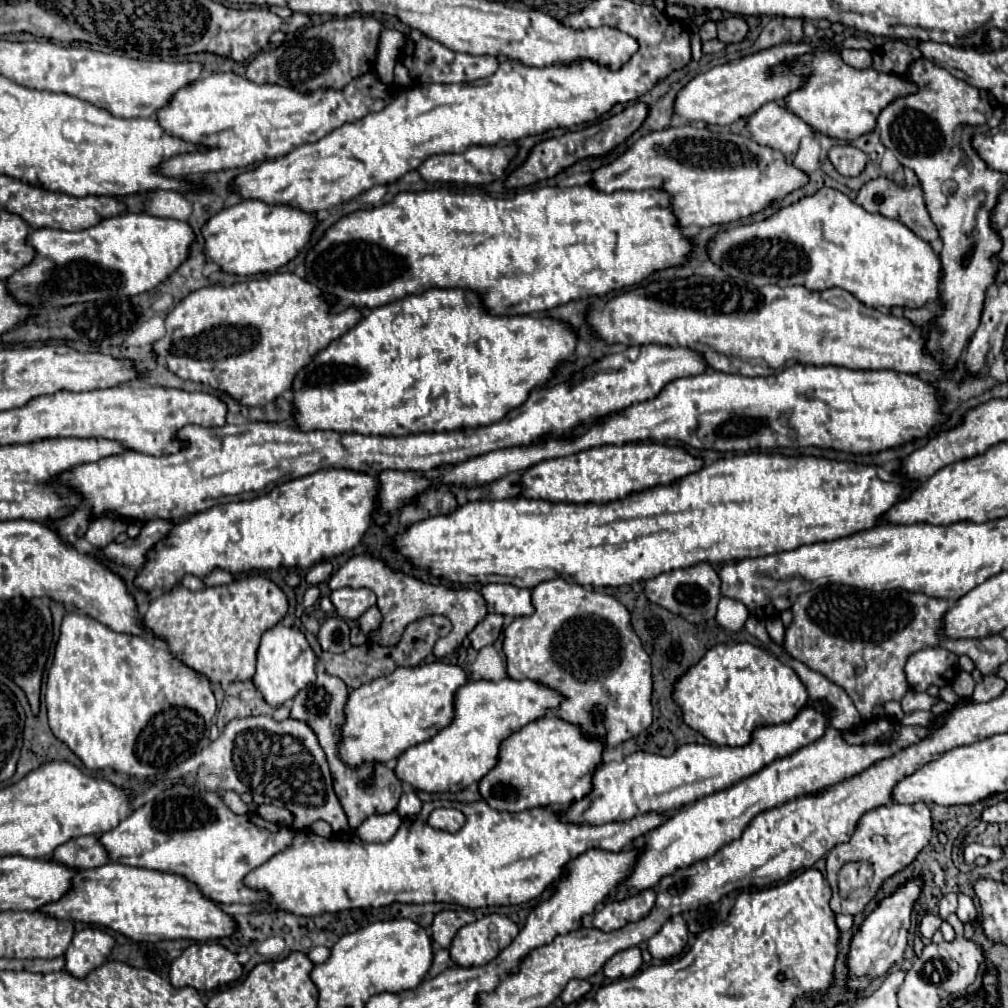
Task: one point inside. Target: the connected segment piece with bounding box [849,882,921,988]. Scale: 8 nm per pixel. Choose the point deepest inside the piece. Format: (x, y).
(881, 940)

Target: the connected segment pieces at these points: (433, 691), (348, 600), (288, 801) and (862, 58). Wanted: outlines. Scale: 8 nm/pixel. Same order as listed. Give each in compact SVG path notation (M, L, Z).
M431 662L415 668L397 668L389 676L359 686L349 694L345 706L347 722L339 746L341 760L349 766L357 766L363 760L389 762L407 748L431 740L453 722L455 692L467 682L471 682L469 674L461 666Z
M341 588L331 592L333 596L333 604L339 612L341 618L349 618L349 620L357 620L365 610L369 610L371 606L375 606L377 598L371 590L367 588Z
M249 716L231 720L221 736L203 752L191 756L165 778L183 776L185 784L199 784L205 790L251 792L255 804L273 804L293 814L293 828L305 830L317 820L331 824L333 832L349 830L347 816L333 792L333 778L317 736L299 720L275 722L271 716Z
M845 50L841 54L841 58L845 60L845 64L849 62L849 65L856 69L871 67L871 52L867 52L867 50Z

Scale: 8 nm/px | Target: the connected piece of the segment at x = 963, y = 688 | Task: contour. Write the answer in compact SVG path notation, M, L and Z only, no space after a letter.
M961 672L961 676L959 676L959 678L955 678L955 682L953 682L951 686L953 686L953 690L955 690L955 692L957 692L961 698L969 698L969 696L973 694L975 682L973 682L971 674Z

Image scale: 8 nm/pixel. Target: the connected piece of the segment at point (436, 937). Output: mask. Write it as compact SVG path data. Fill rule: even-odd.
M445 910L439 912L431 924L431 940L435 944L439 944L441 948L449 948L453 936L457 934L457 930L465 924L471 924L475 920L473 912L467 910Z

